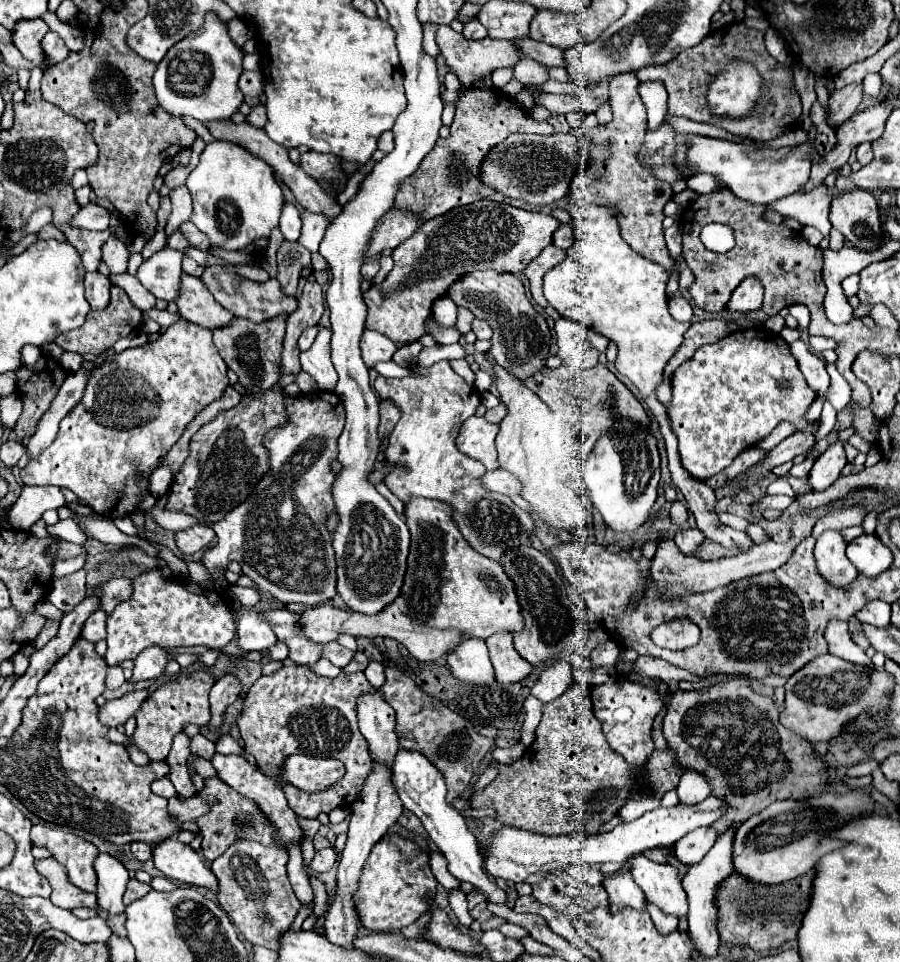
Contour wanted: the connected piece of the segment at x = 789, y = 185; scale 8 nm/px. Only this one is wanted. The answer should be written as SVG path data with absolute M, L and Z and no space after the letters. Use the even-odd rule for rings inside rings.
M813 124L808 134L805 145L799 147L781 147L781 149L769 149L769 151L745 151L743 147L737 147L737 143L729 143L725 139L711 139L703 135L681 135L681 139L691 141L691 147L687 151L687 165L691 167L691 173L711 173L713 177L721 179L739 199L769 205L775 203L787 195L797 193L807 181L811 171L811 161L807 159L809 153L815 153L813 143L816 134L816 126Z

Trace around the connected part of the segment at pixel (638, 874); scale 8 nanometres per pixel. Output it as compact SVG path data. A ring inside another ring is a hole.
M645 855L631 859L631 875L643 889L649 903L657 905L663 913L673 917L687 917L687 895L677 877L677 869L667 863L653 863Z

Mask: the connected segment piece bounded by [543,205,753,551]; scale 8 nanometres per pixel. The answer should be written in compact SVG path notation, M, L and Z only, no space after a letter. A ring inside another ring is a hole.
M569 205L567 211L571 215L575 241L567 249L565 261L545 273L543 293L549 305L561 317L577 321L583 327L605 335L609 341L617 345L615 367L641 391L643 401L659 421L659 429L667 445L673 485L685 495L687 505L693 511L697 529L701 529L707 539L713 539L727 549L749 551L753 541L747 537L747 533L735 531L719 521L715 513L715 503L717 503L715 489L711 489L705 481L693 479L685 471L685 467L681 467L679 451L677 451L677 435L671 429L665 405L661 405L655 395L655 389L661 383L663 367L675 355L677 347L683 343L685 331L691 327L691 323L679 323L669 315L667 293L665 293L669 271L635 253L623 241L619 233L617 217L605 207Z

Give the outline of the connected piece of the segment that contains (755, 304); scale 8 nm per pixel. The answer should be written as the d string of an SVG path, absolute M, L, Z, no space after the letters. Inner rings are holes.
M749 277L733 291L733 295L727 303L727 309L749 313L749 311L761 309L761 303L763 303L763 287L757 279Z

